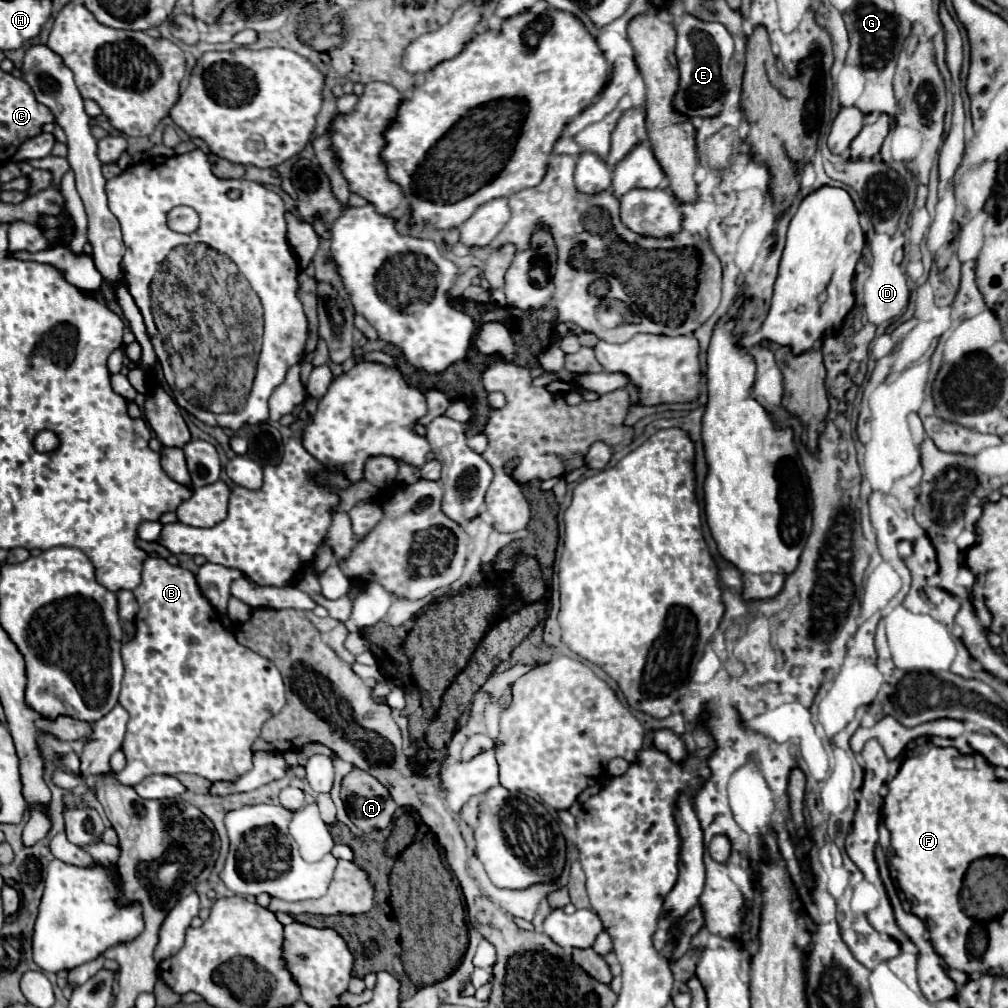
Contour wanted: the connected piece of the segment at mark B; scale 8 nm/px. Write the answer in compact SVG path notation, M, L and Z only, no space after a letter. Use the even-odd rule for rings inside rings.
M148 557L144 561L144 569L142 569L142 583L134 589L136 601L140 605L140 611L134 619L136 623L136 635L132 641L122 645L122 661L124 661L124 679L122 679L122 691L120 691L120 705L130 713L130 721L128 721L128 731L126 731L126 739L122 743L122 751L128 759L128 765L124 771L116 773L116 779L122 785L138 785L144 777L154 775L154 773L164 773L164 775L174 775L174 773L194 773L194 775L202 775L208 777L210 781L236 781L240 779L244 773L248 773L252 769L252 743L256 741L262 723L280 713L280 709L286 703L286 687L282 681L280 671L276 669L276 665L272 661L268 661L266 657L250 651L248 647L240 645L234 635L230 635L222 623L220 617L216 613L216 609L212 609L212 605L208 605L208 601L204 601L204 595L200 593L198 585L196 585L196 577L188 571L182 569L180 565L170 565L166 559L162 557Z

